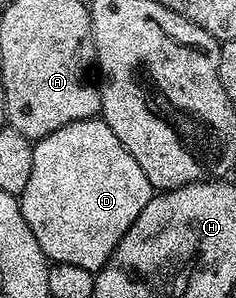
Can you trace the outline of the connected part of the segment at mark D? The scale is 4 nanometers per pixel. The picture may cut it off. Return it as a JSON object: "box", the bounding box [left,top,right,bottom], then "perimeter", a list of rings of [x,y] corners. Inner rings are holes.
{"box":[18,118,153,273],"perimeter":[[[102,118],[78,120],[53,134],[43,137],[33,150],[33,171],[29,174],[29,186],[18,197],[19,208],[23,211],[37,246],[47,255],[48,261],[69,266],[82,266],[84,270],[98,273],[107,265],[108,258],[115,253],[121,238],[133,226],[137,214],[145,210],[151,201],[153,189],[145,170],[137,166],[133,154],[121,146],[117,134]]]}

